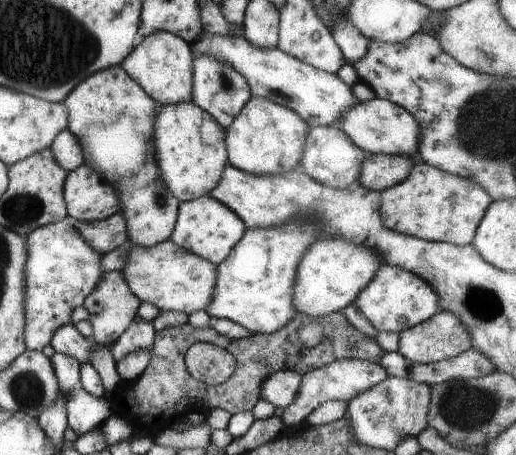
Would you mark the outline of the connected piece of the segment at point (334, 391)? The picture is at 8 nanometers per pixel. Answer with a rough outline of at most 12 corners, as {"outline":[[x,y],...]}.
{"outline":[[337,359],[304,373],[279,415],[297,427],[323,403],[348,402],[387,376],[378,362]]}

